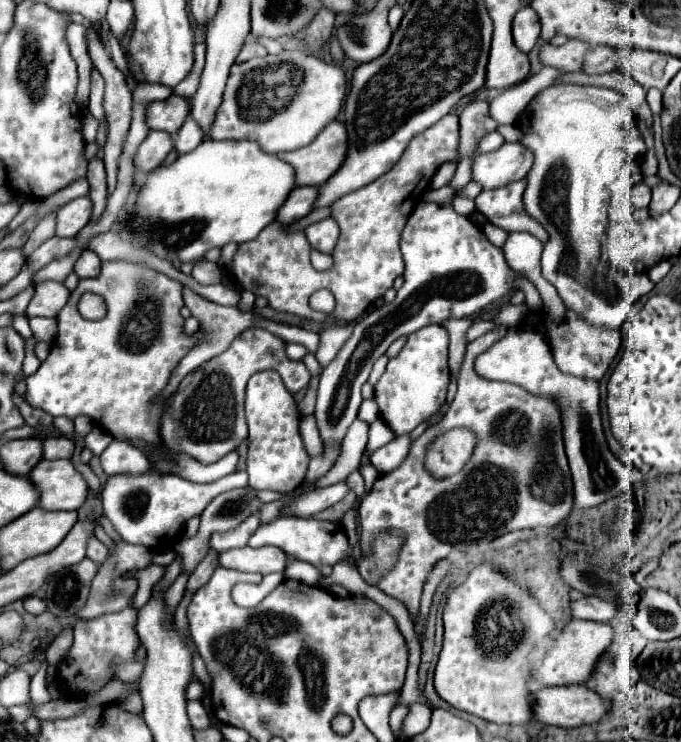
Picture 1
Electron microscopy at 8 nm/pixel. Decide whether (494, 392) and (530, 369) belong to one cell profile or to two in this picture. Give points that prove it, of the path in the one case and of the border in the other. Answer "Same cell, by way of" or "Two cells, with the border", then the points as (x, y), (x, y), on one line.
Two cells, with the border (516, 385), (524, 388), (529, 394), (551, 397), (552, 401), (556, 402), (560, 410), (564, 443)

